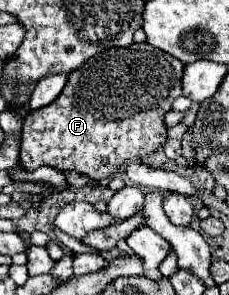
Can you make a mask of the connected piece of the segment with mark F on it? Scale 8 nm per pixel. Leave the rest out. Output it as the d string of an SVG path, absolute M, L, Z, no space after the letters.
M148 43L106 49L100 55L88 59L80 69L68 75L68 81L56 101L26 115L20 143L20 165L26 171L48 165L56 171L76 171L96 181L112 179L124 161L138 161L146 157L146 153L152 153L164 145L164 115L170 111L172 101L182 95L182 69L184 63L180 63L176 57L170 57L168 53L162 53L160 49L154 49Z

